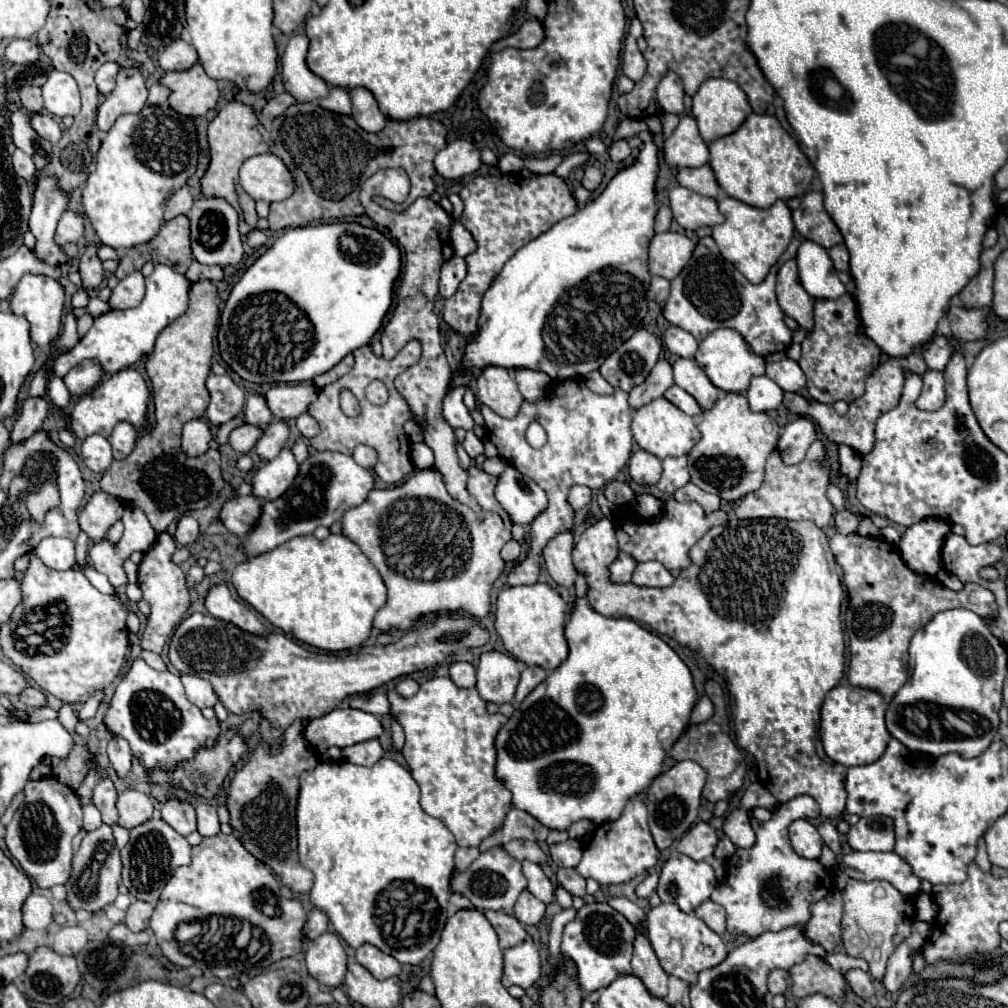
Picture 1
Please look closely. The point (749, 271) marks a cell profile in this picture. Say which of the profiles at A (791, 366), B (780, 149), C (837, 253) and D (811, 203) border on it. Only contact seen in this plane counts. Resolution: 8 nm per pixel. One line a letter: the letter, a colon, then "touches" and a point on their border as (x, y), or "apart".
A: apart
B: touches (751, 204)
C: apart
D: touches (793, 223)

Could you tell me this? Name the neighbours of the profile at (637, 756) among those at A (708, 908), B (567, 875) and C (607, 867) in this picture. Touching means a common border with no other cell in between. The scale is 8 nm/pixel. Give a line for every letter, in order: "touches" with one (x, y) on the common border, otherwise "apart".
A: apart
B: apart
C: touches (622, 811)

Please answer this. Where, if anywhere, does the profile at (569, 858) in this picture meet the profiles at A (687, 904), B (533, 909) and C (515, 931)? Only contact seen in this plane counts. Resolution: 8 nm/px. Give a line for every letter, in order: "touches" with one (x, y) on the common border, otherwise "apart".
A: apart
B: apart
C: apart

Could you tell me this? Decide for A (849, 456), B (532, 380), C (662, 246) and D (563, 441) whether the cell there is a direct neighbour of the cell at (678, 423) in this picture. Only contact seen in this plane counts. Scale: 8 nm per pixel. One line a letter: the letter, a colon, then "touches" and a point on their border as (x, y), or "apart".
A: apart
B: apart
C: apart
D: touches (631, 428)

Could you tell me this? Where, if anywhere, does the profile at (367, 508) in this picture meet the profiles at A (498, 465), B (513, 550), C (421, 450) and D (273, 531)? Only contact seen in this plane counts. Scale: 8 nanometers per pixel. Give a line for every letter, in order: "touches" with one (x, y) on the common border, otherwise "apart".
A: touches (488, 473)
B: touches (501, 549)
C: touches (424, 468)
D: touches (358, 504)

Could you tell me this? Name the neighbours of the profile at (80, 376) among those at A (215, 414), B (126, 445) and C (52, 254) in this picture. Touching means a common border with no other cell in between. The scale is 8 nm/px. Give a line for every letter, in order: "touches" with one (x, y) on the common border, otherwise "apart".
A: apart
B: apart
C: apart

